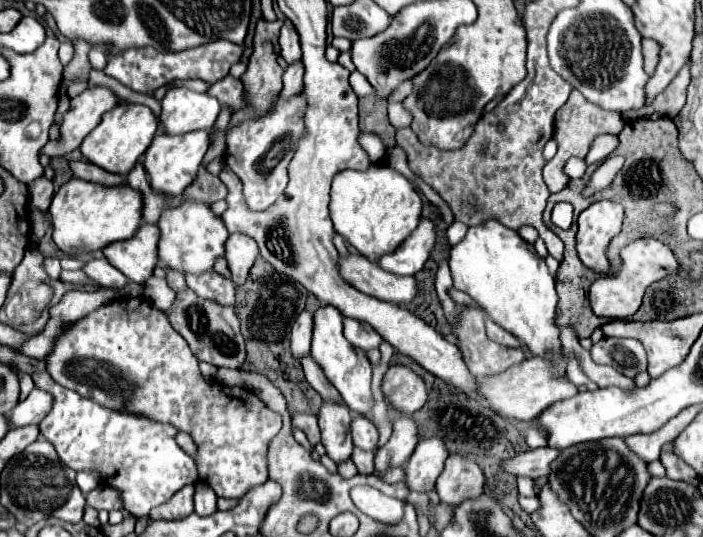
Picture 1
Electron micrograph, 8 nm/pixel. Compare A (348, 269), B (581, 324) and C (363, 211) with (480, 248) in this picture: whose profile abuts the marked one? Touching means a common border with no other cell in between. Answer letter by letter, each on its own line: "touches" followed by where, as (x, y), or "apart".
A: apart
B: touches (556, 304)
C: apart

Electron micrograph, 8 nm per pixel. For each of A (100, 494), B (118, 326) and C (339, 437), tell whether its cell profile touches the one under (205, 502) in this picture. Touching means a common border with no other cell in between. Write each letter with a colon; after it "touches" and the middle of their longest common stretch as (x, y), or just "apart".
A: apart
B: touches (210, 487)
C: apart

